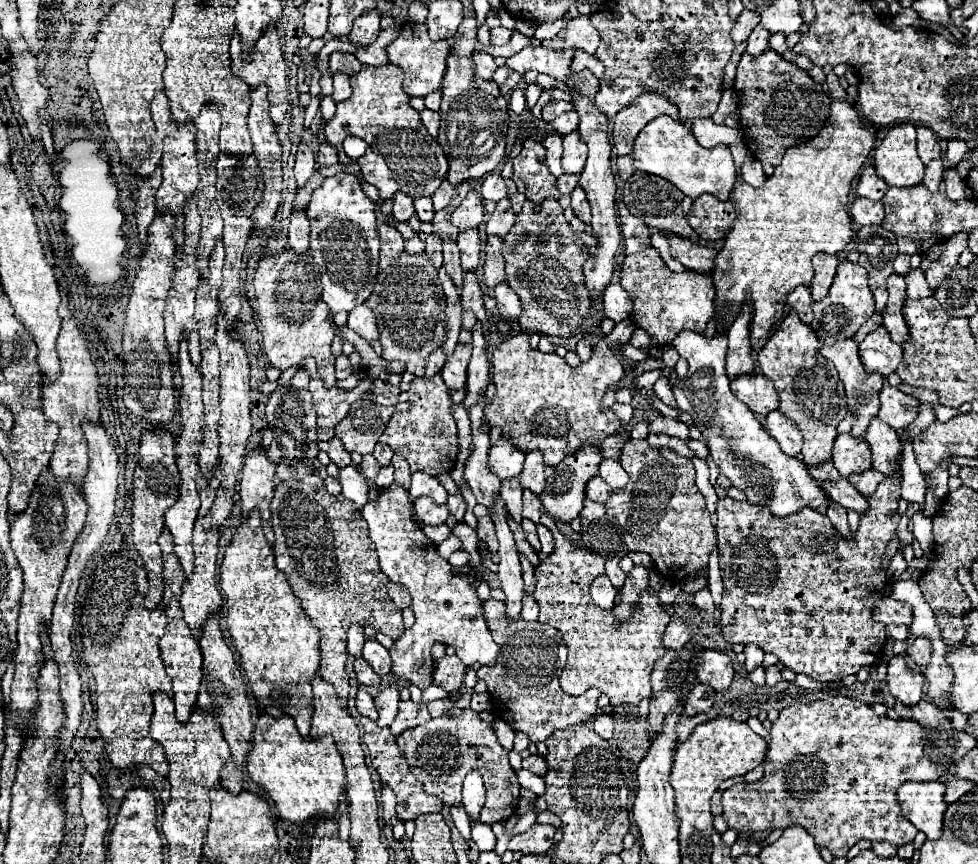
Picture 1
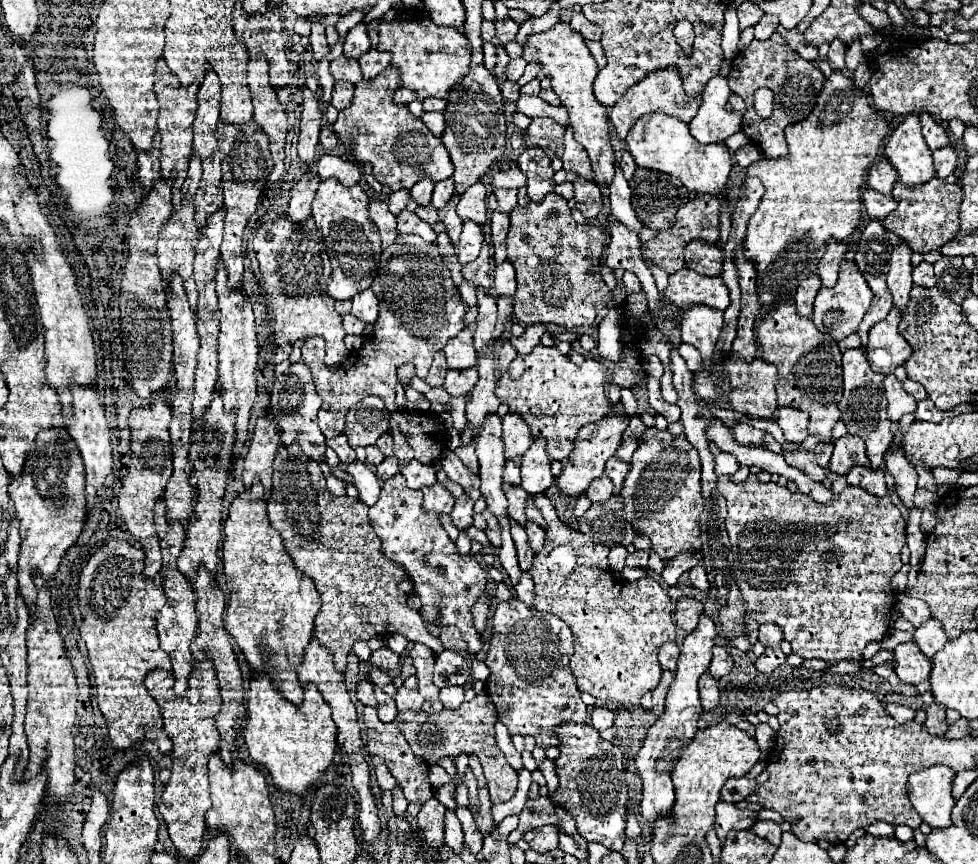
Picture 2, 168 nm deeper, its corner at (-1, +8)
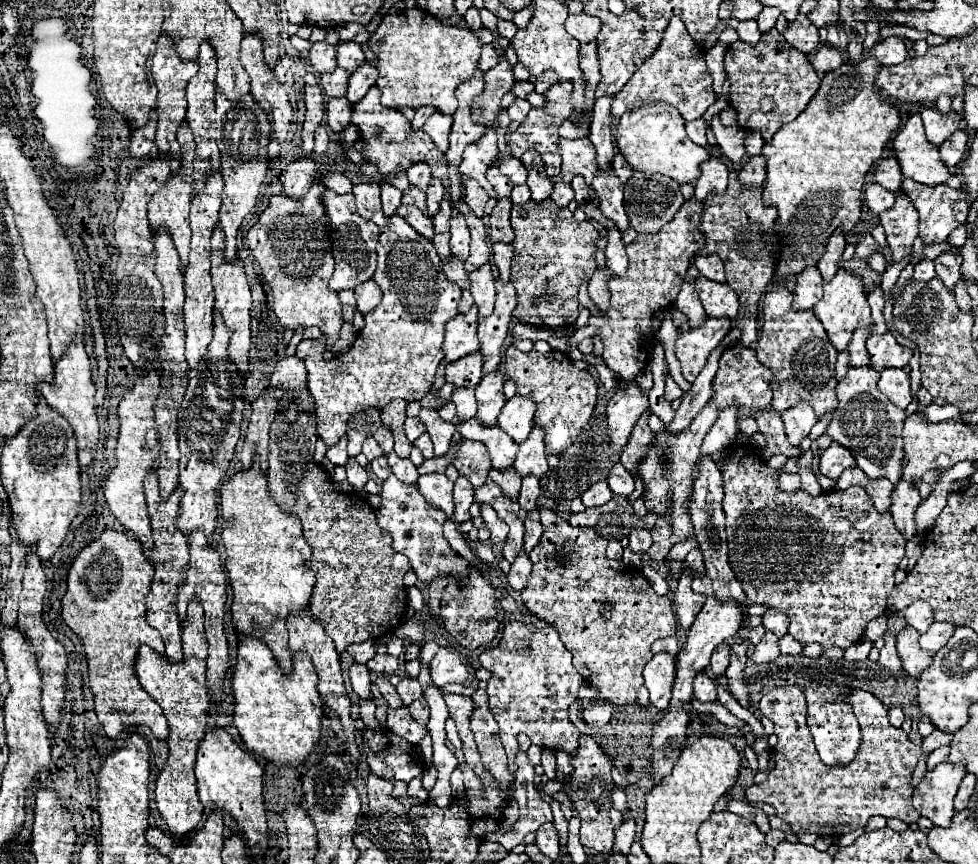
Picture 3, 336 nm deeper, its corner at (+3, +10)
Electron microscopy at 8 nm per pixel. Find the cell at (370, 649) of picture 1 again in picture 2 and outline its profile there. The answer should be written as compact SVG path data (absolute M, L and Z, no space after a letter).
M380 648L380 650L372 652L370 662L372 662L374 666L378 666L380 670L388 672L388 670L394 670L394 668L400 664L400 656L394 654L390 648Z

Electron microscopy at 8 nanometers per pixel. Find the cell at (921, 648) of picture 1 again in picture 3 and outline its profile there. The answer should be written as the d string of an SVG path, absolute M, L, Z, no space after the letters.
M934 622L934 626L930 626L920 636L920 648L926 650L928 654L936 654L936 650L948 642L952 632L954 632L954 626L946 624L946 622Z

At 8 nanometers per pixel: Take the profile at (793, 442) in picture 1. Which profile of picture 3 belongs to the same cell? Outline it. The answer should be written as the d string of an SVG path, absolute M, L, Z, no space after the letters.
M798 404L794 408L788 408L782 412L784 428L786 428L786 438L792 446L800 446L800 442L810 434L812 426L816 424L816 414L812 406L808 404Z

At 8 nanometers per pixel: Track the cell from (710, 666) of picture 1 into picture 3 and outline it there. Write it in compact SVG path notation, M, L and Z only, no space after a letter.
M722 644L712 652L712 660L710 660L710 670L714 672L714 676L722 676L728 668L728 658L730 658L730 646Z

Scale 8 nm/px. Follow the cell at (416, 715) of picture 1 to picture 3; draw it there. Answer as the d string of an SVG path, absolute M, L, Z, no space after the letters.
M402 678L402 682L396 686L396 692L400 694L402 702L406 706L410 706L414 700L418 700L422 696L422 686L418 680L410 680L410 678Z

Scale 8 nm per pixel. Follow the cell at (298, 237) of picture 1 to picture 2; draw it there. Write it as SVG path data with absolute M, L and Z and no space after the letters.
M304 174L294 188L290 190L290 206L288 206L288 216L292 220L306 220L310 218L310 204L314 200L314 194L318 190L320 178Z

